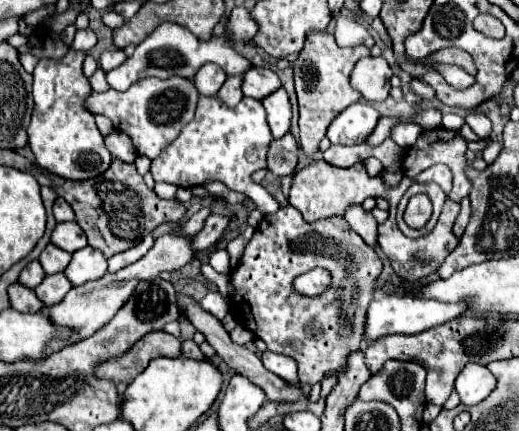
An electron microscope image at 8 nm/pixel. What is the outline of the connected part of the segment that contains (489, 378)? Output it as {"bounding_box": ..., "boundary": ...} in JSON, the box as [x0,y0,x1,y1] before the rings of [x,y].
{"bounding_box":[455,363,497,405],"boundary":[[[467,363],[455,381],[455,389],[465,405],[481,403],[497,387],[495,375],[479,363]]]}

